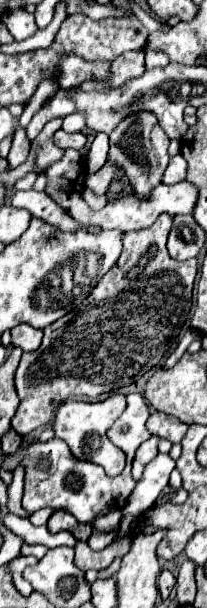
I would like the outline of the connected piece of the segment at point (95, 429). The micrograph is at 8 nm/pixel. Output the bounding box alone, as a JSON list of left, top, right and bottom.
[53,393,125,477]

